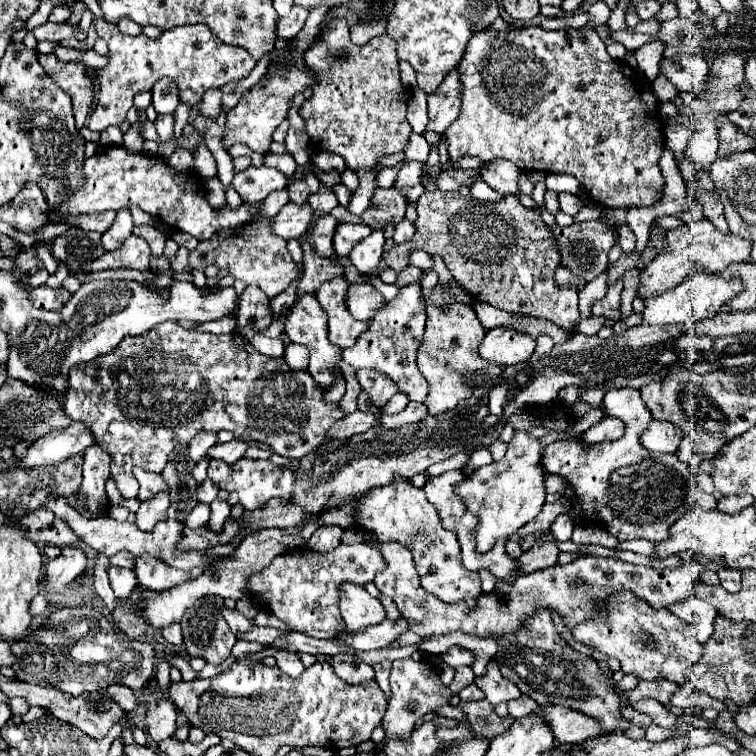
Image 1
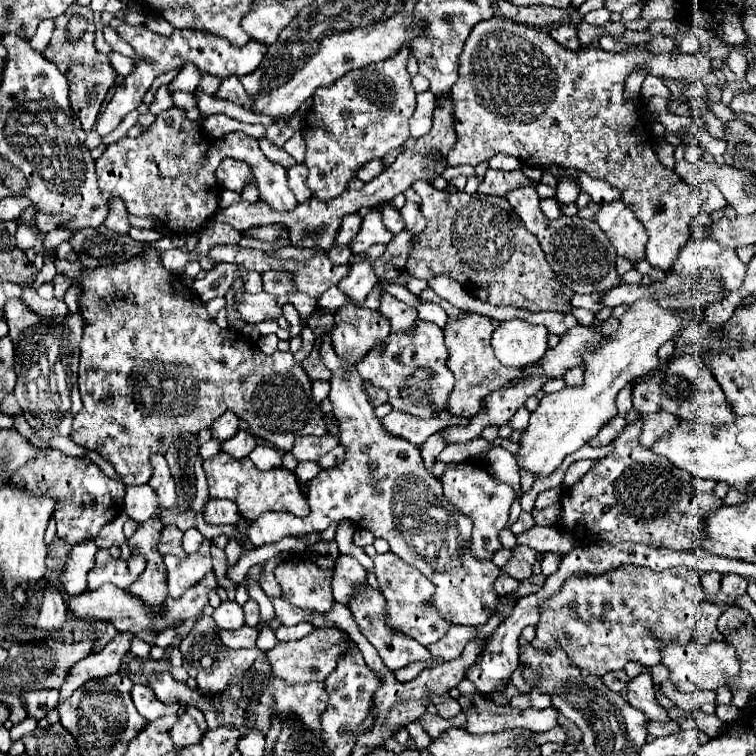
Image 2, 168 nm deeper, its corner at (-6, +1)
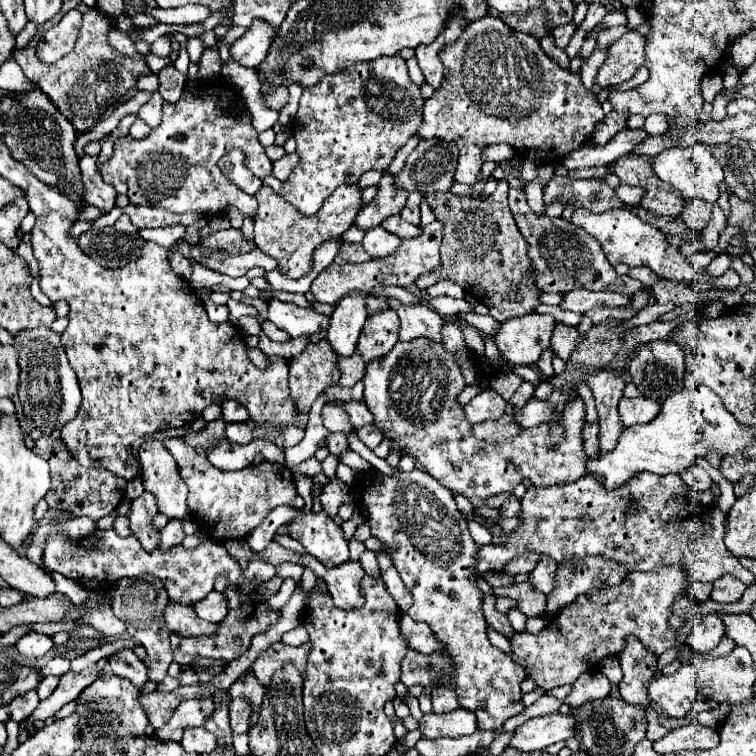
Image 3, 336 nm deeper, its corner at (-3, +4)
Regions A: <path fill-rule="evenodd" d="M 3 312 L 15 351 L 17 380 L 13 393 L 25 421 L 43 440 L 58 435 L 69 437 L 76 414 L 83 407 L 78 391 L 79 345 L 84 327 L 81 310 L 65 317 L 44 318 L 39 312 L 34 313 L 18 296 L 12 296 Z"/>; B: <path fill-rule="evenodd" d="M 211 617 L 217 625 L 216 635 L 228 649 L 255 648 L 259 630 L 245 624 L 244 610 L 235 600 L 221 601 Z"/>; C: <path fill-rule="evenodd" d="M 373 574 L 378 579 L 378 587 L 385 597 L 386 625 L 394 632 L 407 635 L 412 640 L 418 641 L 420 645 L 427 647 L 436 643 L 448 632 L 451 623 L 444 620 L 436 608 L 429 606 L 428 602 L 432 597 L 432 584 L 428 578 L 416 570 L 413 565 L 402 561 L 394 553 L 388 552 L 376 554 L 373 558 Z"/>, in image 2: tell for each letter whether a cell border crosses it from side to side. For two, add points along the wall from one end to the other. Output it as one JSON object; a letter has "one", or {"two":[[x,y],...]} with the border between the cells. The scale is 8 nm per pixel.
{"A":"one","B":{"two":[[244,624],[236,628],[217,628]]},"C":"one"}

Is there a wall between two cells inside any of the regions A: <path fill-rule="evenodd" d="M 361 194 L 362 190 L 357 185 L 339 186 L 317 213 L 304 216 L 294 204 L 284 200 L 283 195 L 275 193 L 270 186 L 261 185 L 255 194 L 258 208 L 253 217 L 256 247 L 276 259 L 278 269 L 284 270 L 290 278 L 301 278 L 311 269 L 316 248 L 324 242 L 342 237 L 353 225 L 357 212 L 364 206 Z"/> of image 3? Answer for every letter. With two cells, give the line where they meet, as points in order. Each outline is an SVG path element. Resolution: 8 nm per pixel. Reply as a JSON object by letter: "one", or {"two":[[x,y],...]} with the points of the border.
{"A":"one"}

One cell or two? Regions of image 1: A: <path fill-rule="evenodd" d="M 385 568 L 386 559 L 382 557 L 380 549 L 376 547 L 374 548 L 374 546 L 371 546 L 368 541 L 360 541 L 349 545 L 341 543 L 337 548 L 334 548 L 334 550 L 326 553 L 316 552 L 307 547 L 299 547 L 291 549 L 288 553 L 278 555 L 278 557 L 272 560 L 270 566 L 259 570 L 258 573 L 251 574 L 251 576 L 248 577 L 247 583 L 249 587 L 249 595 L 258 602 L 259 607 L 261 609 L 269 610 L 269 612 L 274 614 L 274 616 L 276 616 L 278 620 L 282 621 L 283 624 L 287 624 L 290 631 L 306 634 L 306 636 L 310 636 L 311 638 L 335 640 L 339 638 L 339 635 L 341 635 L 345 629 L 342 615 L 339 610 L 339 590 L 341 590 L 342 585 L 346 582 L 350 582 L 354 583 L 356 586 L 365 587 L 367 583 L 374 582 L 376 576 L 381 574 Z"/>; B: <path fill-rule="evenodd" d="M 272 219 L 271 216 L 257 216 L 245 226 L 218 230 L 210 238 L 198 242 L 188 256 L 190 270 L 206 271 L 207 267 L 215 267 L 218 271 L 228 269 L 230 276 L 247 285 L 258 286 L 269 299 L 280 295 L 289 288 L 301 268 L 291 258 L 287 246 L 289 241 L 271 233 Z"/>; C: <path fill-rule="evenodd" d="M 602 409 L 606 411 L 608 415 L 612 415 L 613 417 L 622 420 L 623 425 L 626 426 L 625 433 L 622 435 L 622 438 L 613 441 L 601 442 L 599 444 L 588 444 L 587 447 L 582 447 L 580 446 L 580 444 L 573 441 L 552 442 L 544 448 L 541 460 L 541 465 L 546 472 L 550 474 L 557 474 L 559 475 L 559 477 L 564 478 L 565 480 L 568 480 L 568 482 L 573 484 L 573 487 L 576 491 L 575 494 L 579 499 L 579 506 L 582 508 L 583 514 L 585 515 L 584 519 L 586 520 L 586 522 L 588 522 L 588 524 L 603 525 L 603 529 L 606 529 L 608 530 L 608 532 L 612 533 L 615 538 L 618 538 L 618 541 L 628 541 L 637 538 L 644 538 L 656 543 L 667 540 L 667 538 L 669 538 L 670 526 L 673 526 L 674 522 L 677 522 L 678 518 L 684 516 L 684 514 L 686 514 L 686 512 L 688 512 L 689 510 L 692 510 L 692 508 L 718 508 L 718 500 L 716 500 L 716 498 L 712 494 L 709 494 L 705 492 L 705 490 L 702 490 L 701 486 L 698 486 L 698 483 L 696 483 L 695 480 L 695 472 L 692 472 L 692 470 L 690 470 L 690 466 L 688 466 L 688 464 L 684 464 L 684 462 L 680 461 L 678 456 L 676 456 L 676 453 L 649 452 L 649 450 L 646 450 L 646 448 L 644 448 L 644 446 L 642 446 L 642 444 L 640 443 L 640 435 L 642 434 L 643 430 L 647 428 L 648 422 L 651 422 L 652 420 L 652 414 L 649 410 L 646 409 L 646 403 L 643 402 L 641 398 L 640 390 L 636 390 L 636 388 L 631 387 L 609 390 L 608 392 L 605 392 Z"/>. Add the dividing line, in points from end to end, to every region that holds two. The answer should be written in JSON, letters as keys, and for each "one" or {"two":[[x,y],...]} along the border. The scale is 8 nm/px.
{"A":"one","B":"one","C":"one"}

